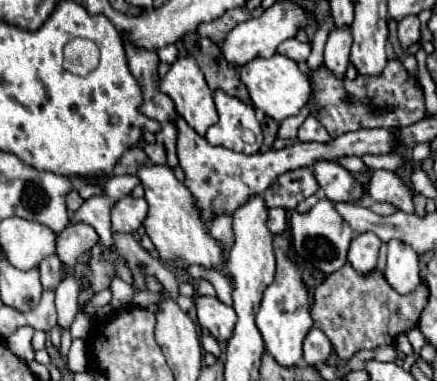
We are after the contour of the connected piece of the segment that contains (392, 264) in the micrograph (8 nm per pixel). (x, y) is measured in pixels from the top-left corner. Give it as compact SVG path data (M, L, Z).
M396 239L388 241L388 265L384 275L388 283L402 295L416 289L420 283L420 269L414 249Z

